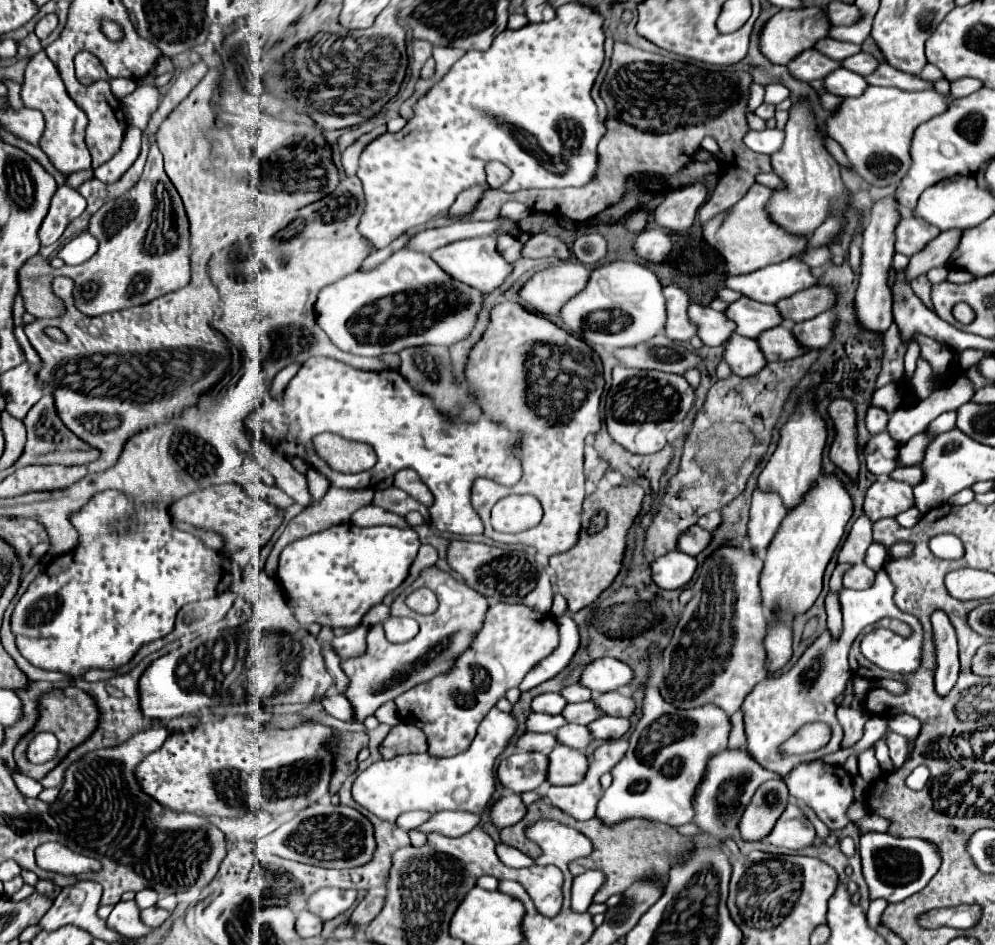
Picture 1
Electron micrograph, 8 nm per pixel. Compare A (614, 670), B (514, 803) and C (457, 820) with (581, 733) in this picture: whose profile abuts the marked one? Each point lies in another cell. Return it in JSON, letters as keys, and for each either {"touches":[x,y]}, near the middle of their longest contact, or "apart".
{"A":"apart","B":"apart","C":"apart"}

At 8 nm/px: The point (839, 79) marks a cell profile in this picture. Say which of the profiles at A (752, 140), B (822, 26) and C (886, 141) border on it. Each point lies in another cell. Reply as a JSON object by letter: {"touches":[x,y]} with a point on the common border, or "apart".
{"A":"apart","B":"apart","C":{"touches":[855,96]}}

